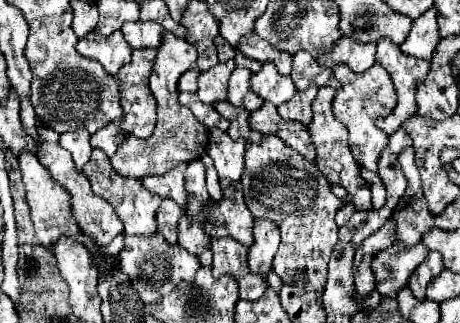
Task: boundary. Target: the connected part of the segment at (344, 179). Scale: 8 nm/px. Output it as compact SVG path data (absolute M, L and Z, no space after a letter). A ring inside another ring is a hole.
M319 88L315 100L311 102L311 110L313 110L313 120L307 126L313 146L317 150L317 158L315 164L321 170L321 174L327 178L329 184L339 184L343 186L349 196L353 198L353 206L357 210L369 210L371 208L371 190L367 188L365 180L359 176L359 166L355 164L355 158L349 152L349 144L347 144L347 128L343 128L343 124L339 124L331 112L331 100L335 96L335 88Z

